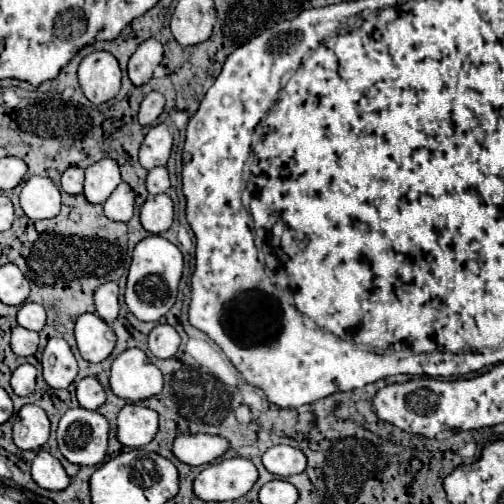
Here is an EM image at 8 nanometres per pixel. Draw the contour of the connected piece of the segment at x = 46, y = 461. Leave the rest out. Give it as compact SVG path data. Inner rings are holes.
M40 451L32 463L32 479L50 491L62 491L68 487L70 477L66 475L62 463L46 451Z

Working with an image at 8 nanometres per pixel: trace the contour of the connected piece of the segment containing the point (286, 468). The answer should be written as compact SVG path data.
M274 445L262 455L262 463L270 473L288 477L288 475L302 473L306 469L306 455L296 447Z

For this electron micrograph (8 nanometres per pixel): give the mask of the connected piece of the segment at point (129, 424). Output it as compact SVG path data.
M124 405L118 413L118 441L132 449L148 445L158 433L156 411L142 405Z

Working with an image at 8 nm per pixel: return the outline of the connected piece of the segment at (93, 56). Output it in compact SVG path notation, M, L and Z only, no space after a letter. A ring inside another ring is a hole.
M94 51L82 59L78 79L88 101L104 103L110 101L120 91L122 71L112 53Z

